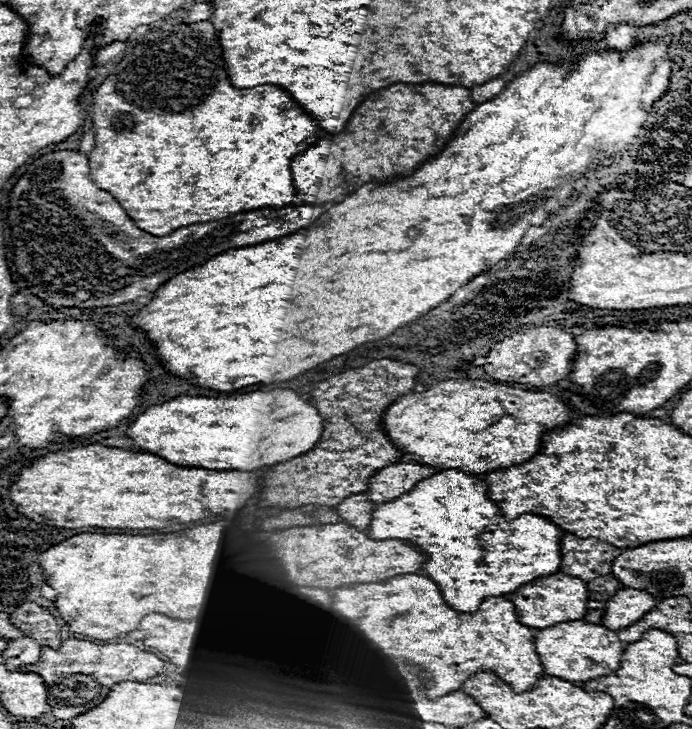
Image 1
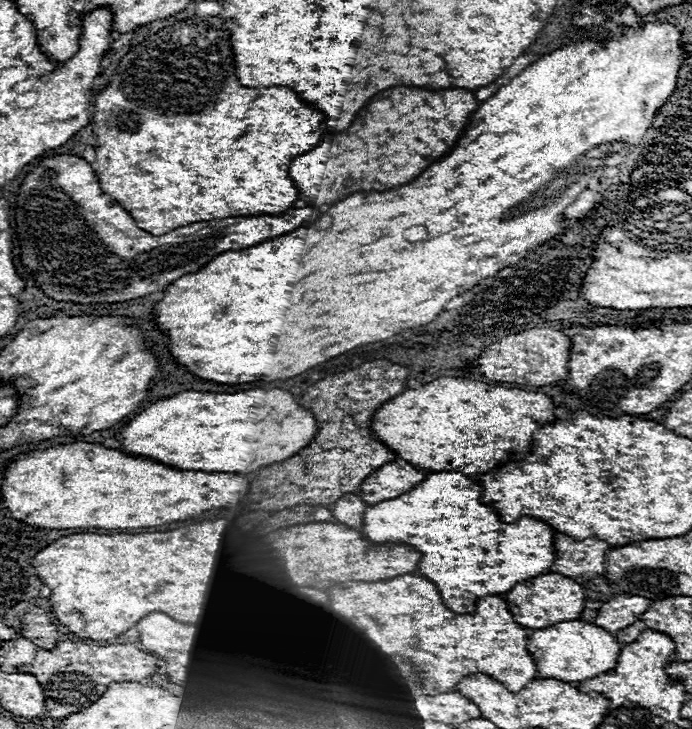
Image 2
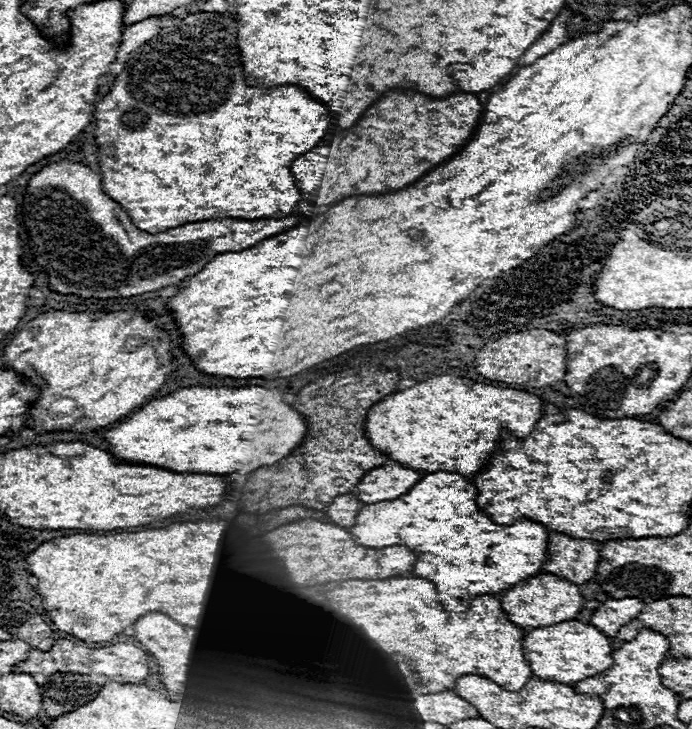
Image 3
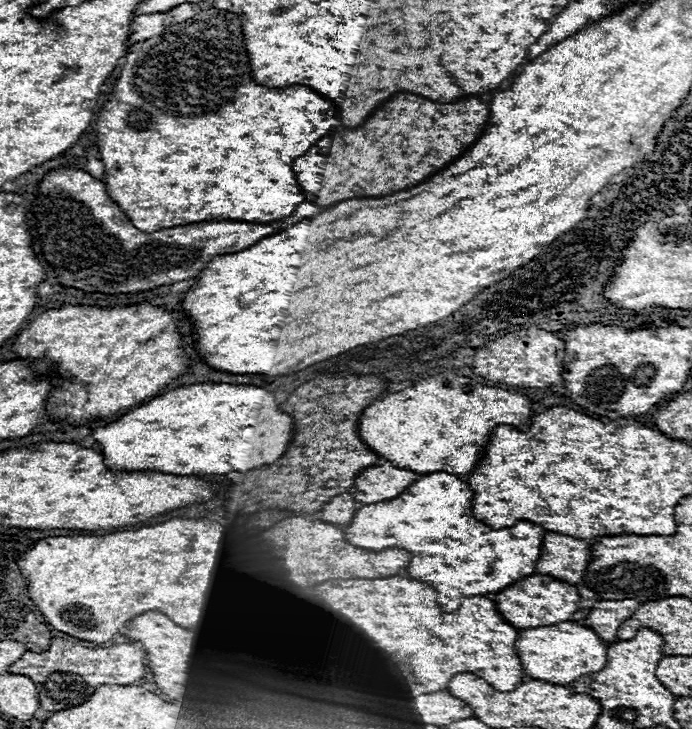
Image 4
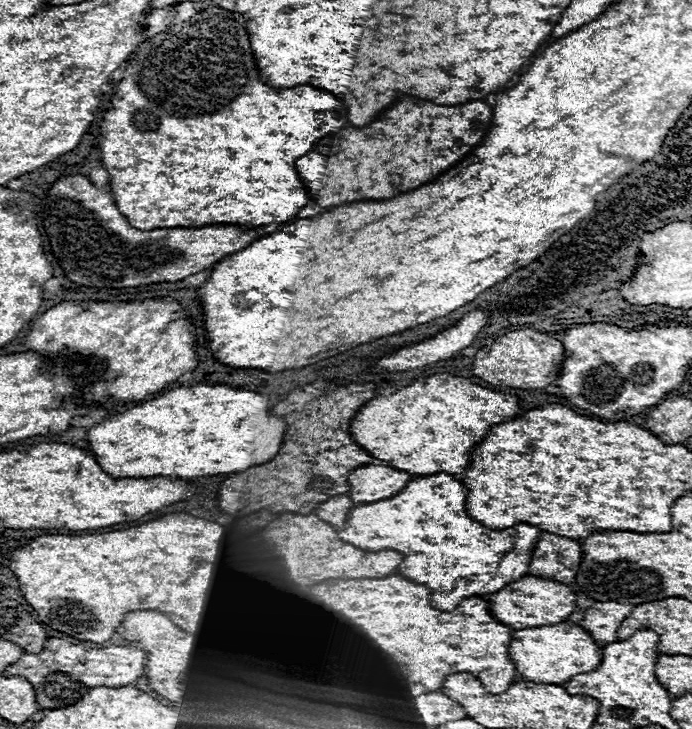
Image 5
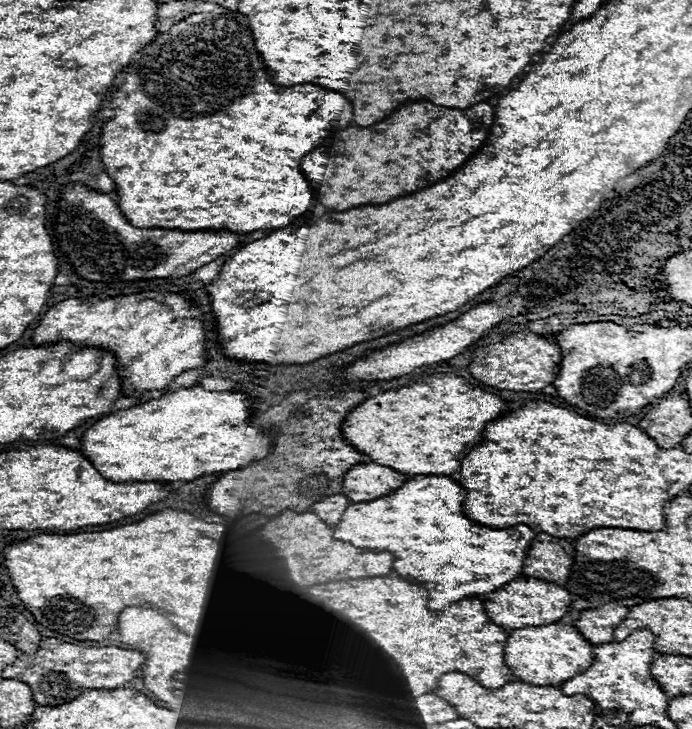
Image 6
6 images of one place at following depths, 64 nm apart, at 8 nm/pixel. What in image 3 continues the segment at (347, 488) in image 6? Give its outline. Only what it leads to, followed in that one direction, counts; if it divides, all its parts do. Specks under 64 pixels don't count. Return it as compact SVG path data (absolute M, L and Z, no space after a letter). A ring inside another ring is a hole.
M390 462L370 470L352 492L364 504L396 500L398 496L406 494L408 488L412 488L420 478L420 472L410 470L398 462Z

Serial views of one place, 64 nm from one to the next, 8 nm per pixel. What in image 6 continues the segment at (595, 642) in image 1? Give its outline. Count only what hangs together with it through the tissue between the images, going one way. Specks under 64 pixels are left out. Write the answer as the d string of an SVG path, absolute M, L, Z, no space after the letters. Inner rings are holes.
M546 624L532 628L518 628L508 634L504 660L512 674L528 684L536 686L558 686L562 680L576 676L578 672L586 672L594 662L592 644L574 628L566 624Z

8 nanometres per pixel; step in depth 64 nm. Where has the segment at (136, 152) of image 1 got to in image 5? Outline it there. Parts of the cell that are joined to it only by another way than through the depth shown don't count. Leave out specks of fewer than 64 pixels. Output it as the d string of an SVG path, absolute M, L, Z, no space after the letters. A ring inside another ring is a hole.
M210 8L204 12L198 12L186 22L170 26L166 32L160 32L146 42L140 44L140 48L130 56L124 78L116 84L110 108L104 112L104 118L100 122L100 158L104 168L110 176L110 192L114 194L114 202L120 208L120 212L128 218L128 222L138 230L156 230L156 228L198 228L208 224L240 224L244 228L258 228L258 226L270 226L270 224L282 224L288 222L296 212L310 202L308 190L302 186L298 172L294 172L296 158L304 156L312 150L312 146L324 138L330 132L338 132L346 126L346 108L344 104L324 92L316 90L312 86L298 85L291 88L270 88L260 82L260 74L254 62L254 54L250 48L248 32L244 26L244 18L238 12L230 12L224 8Z

